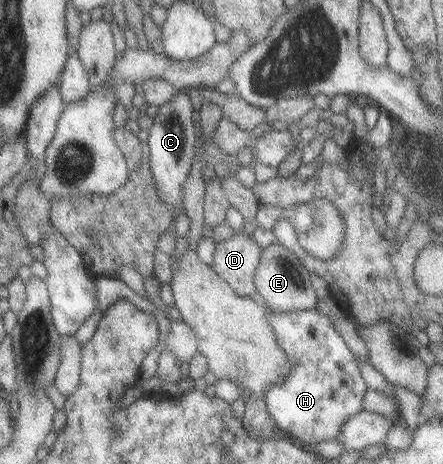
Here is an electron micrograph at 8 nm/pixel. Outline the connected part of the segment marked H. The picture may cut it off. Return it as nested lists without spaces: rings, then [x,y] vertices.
[[[263,309],[279,349],[284,351],[291,364],[286,379],[266,389],[261,397],[277,431],[306,446],[333,440],[347,418],[363,411],[366,385],[360,376],[356,357],[334,330],[330,318],[315,309],[297,312]]]

